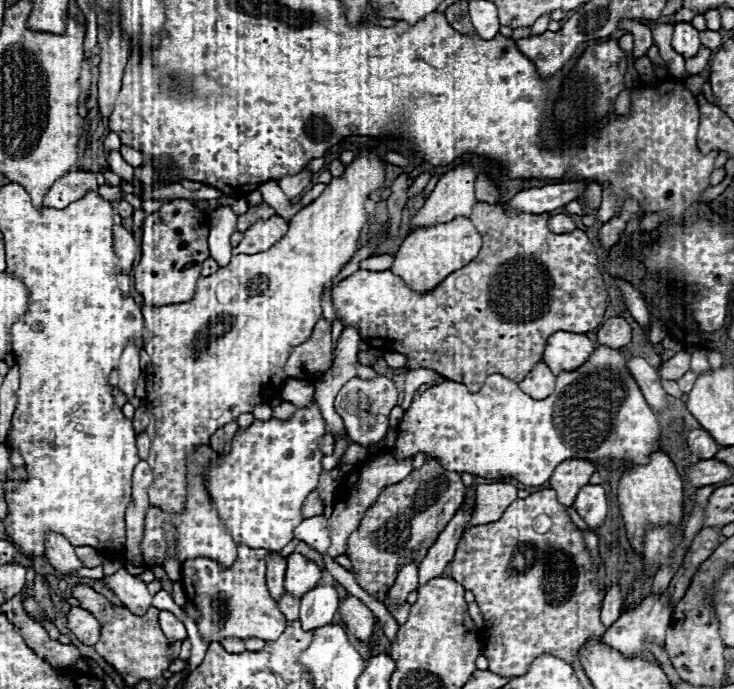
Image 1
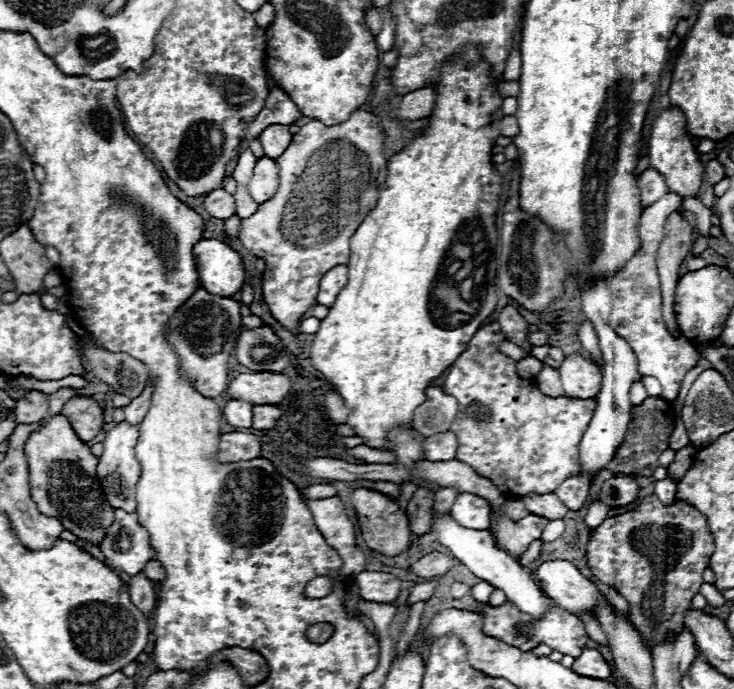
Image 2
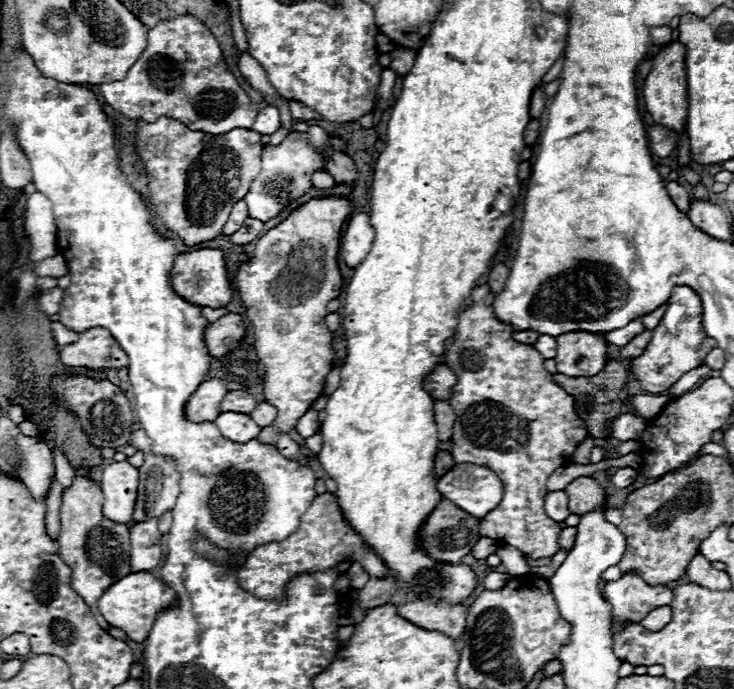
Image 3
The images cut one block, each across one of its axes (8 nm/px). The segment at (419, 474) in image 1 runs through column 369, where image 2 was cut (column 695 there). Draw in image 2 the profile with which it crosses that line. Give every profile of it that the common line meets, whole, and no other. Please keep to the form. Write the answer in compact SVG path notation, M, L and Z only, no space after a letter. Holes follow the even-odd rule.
M648 496L636 510L606 518L590 534L590 540L586 544L586 564L602 584L616 588L626 598L626 602L630 604L630 622L638 630L646 648L652 652L654 644L664 640L670 632L680 634L684 612L702 584L702 572L708 568L712 552L714 538L706 528L706 516L680 500L664 506L656 496Z

